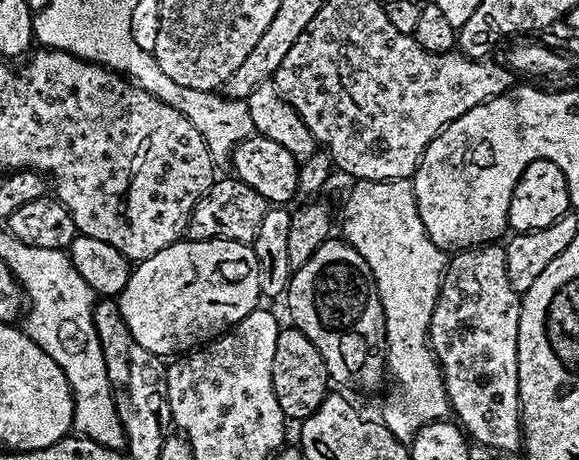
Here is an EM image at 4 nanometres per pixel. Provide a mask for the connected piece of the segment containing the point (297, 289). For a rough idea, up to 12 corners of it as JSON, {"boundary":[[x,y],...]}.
{"boundary":[[329,238],[288,280],[329,380],[386,379],[370,265]]}

